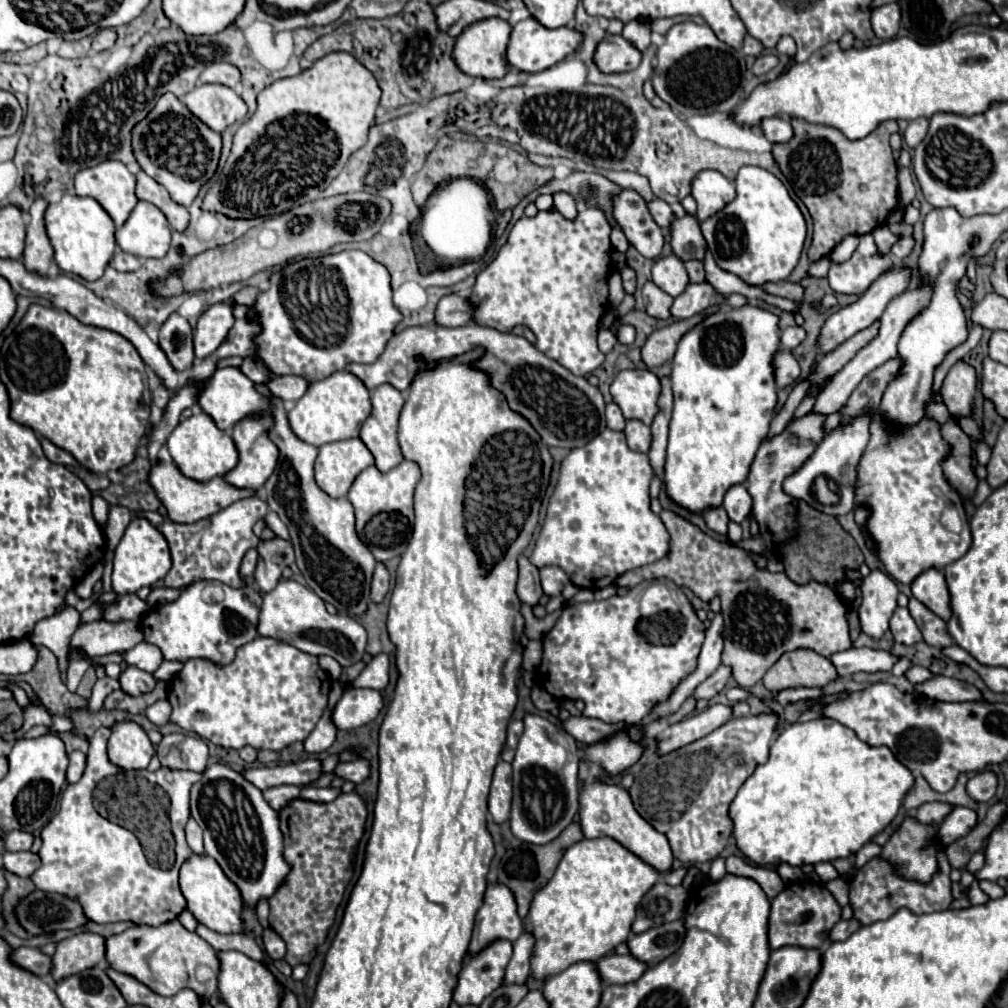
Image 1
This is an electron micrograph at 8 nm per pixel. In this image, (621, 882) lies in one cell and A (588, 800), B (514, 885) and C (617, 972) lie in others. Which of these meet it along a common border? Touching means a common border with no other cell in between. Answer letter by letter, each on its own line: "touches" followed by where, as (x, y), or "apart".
A: touches (628, 849)
B: touches (551, 876)
C: touches (603, 956)

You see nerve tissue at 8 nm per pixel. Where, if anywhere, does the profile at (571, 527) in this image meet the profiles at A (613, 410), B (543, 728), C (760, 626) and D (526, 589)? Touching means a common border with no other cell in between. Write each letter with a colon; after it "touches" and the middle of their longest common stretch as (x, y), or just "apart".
A: touches (613, 429)
B: apart
C: touches (654, 560)
D: touches (532, 562)

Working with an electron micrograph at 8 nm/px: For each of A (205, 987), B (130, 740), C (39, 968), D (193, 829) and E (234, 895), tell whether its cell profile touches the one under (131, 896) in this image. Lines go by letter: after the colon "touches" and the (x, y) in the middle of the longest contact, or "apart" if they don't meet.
A: touches (156, 926)
B: touches (107, 753)
C: apart
D: touches (186, 838)
E: touches (179, 883)

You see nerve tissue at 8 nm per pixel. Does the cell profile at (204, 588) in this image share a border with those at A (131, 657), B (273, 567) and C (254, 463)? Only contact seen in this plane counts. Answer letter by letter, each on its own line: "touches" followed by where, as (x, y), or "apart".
A: touches (155, 646)
B: touches (258, 589)
C: apart

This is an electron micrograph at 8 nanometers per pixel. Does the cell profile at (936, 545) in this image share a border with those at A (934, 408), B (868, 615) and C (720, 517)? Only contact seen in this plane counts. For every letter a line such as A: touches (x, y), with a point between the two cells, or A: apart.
A: touches (933, 420)
B: touches (889, 575)
C: apart

